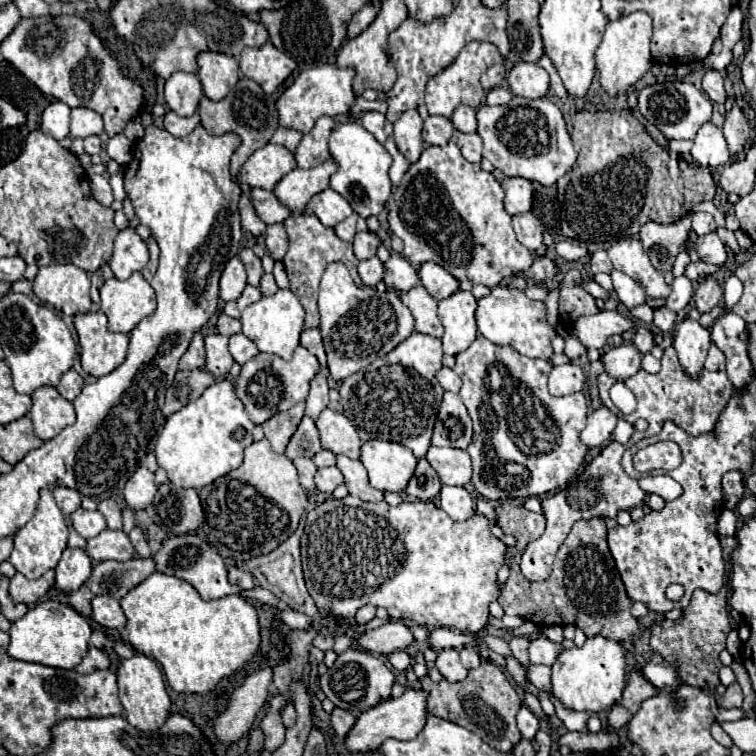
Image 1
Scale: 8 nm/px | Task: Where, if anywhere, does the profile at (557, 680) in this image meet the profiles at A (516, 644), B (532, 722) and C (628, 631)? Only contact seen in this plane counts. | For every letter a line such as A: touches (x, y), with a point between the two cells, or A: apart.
A: apart
B: apart
C: touches (606, 638)

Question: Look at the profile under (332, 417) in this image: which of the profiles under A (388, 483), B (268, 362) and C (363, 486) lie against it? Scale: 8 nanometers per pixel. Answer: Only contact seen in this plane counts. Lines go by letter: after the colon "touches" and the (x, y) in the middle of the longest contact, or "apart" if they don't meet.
A: touches (360, 450)
B: apart
C: touches (348, 456)

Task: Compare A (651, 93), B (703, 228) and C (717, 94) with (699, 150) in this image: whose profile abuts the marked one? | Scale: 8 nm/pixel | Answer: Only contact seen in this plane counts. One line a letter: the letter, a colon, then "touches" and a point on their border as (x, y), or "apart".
A: touches (699, 128)
B: apart
C: apart

